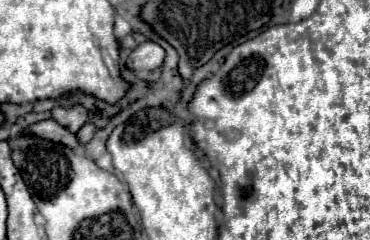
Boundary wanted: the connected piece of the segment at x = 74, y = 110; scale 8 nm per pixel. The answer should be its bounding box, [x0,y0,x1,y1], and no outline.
[52,104,88,132]

